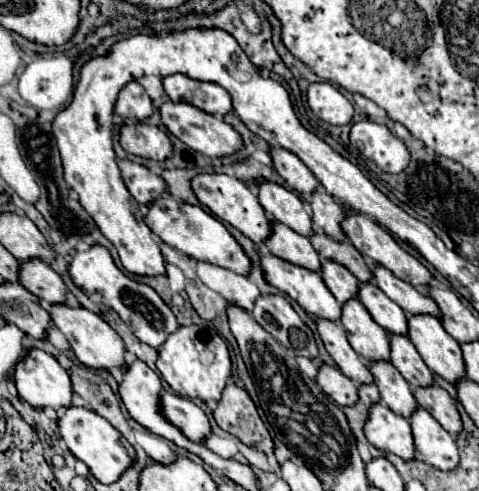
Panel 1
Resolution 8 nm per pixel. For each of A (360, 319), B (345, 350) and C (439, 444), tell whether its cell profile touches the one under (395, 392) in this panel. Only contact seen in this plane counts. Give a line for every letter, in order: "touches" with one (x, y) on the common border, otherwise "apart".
A: touches (379, 360)
B: touches (371, 373)
C: touches (414, 413)

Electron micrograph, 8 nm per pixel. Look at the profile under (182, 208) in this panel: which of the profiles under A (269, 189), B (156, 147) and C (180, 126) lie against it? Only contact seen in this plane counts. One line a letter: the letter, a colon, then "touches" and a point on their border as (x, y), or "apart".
A: apart
B: apart
C: apart

